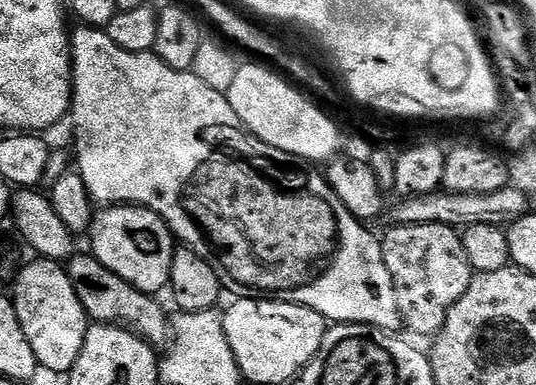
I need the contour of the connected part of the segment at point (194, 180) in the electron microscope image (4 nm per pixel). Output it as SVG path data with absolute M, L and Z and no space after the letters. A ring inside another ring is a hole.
M79 25L79 28L70 32L71 36L71 110L69 112L69 124L75 130L75 153L73 151L73 163L79 172L81 181L85 181L85 189L89 189L92 200L99 205L134 205L136 207L147 207L153 213L157 213L166 221L167 228L176 240L182 246L193 249L193 253L197 253L197 257L205 257L205 261L209 261L209 265L213 265L213 269L217 273L217 277L221 281L224 292L230 293L232 296L240 299L273 299L276 303L296 303L302 307L313 309L317 313L321 313L321 317L330 321L332 324L340 323L356 323L357 325L365 325L366 327L376 327L382 331L392 333L398 332L403 327L403 318L397 309L397 293L393 293L393 277L389 277L389 269L385 266L385 257L383 256L383 245L378 234L374 235L370 231L366 222L354 219L349 213L349 209L345 209L345 205L341 205L341 201L337 197L337 193L327 183L326 178L322 174L319 175L307 165L300 165L293 161L292 156L281 153L277 149L273 149L269 145L262 143L257 136L252 135L250 131L244 127L243 122L237 117L237 113L233 113L233 105L229 105L226 94L217 89L213 89L213 85L205 85L205 81L201 81L201 77L195 75L194 70L178 71L169 65L165 65L165 61L161 61L158 55L146 51L145 53L129 53L125 49L120 49L119 46L113 45L113 41L109 41L106 30L88 25Z

